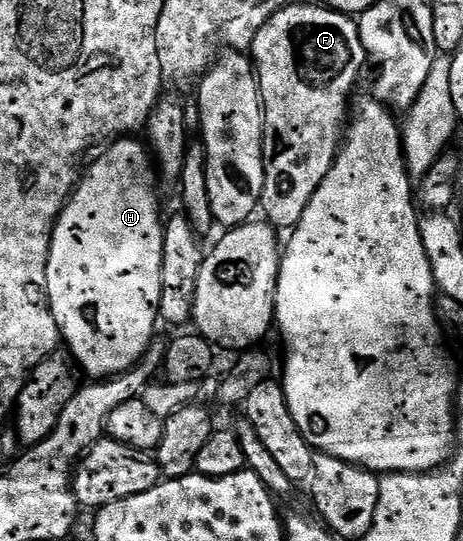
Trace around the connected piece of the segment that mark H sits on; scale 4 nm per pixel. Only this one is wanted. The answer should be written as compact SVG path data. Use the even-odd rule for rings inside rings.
M117 138L108 145L109 148L93 165L84 169L79 183L73 190L72 197L65 209L61 211L61 217L53 227L51 238L51 250L47 262L47 286L45 294L49 297L49 309L53 311L53 317L57 328L61 332L64 347L73 351L75 359L81 363L80 371L86 372L89 378L112 378L123 372L136 368L142 360L146 359L149 343L153 340L153 331L159 325L159 309L161 307L161 283L163 282L163 256L165 254L165 226L166 221L161 220L161 196L157 193L157 180L159 172L155 167L154 157L150 149L137 141L137 138Z

